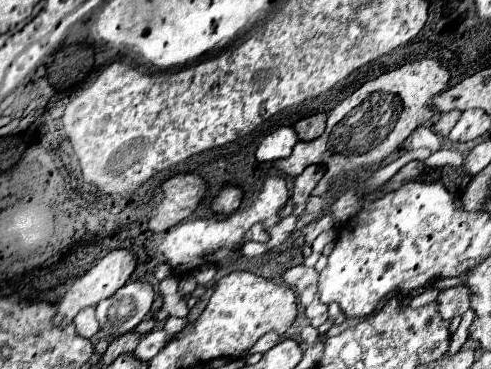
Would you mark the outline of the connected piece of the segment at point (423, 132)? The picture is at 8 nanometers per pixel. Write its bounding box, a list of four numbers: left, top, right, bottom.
[411,126,441,152]

